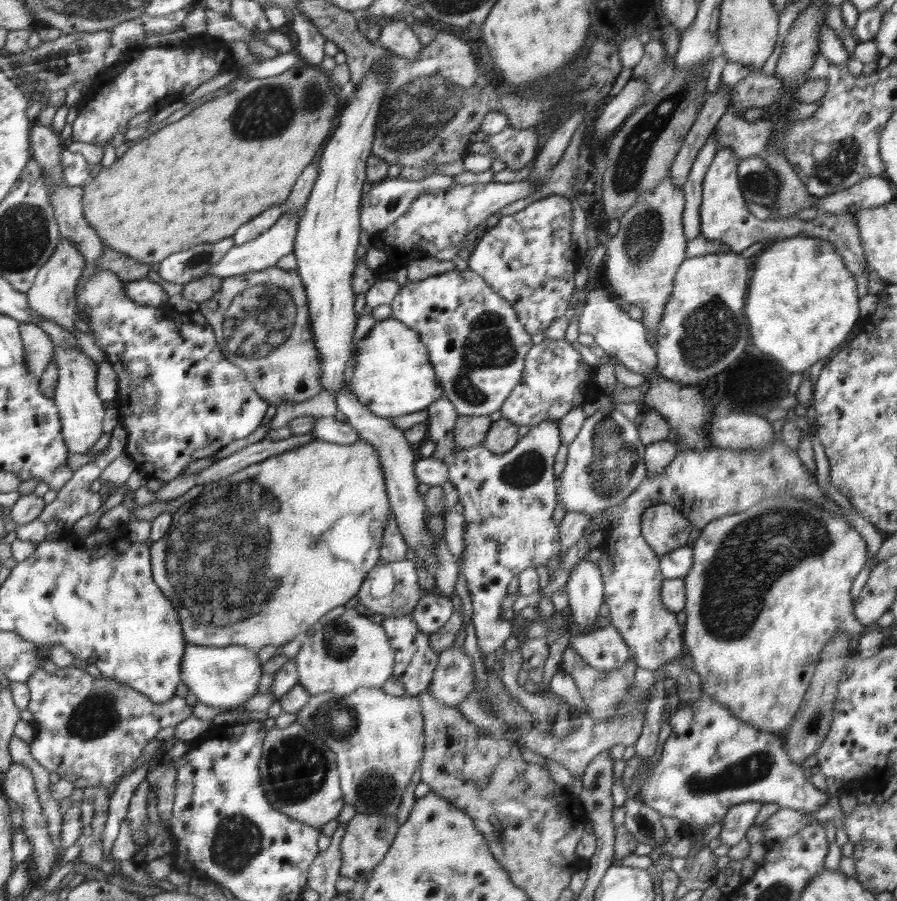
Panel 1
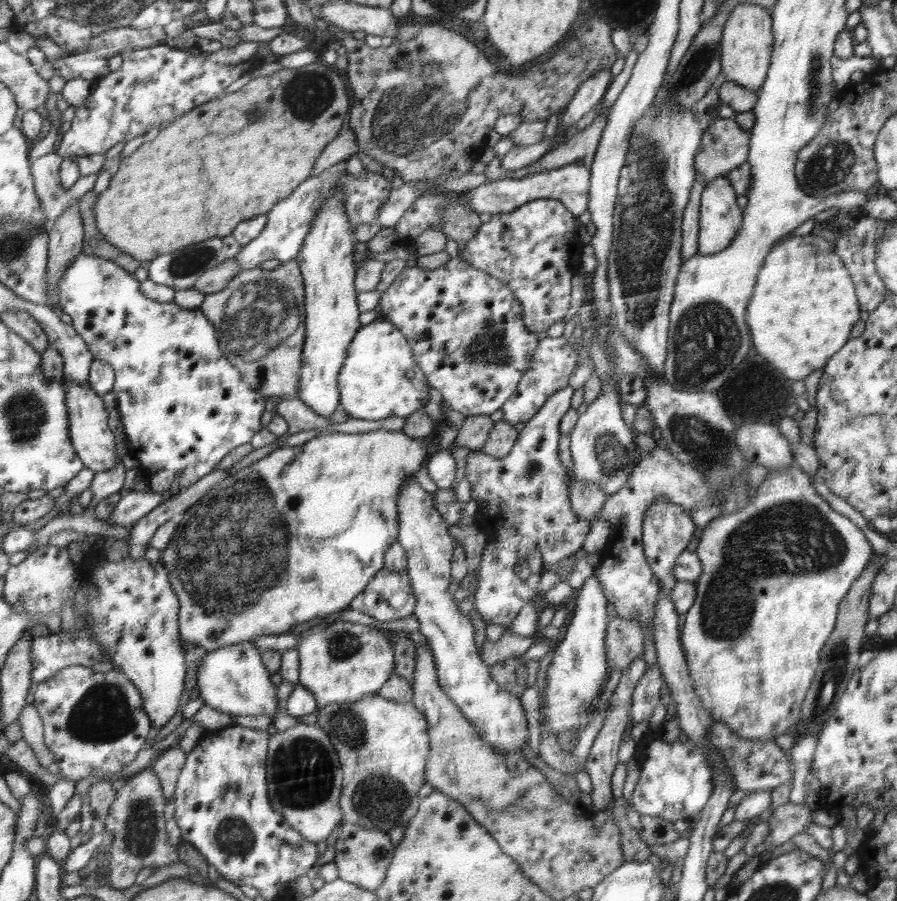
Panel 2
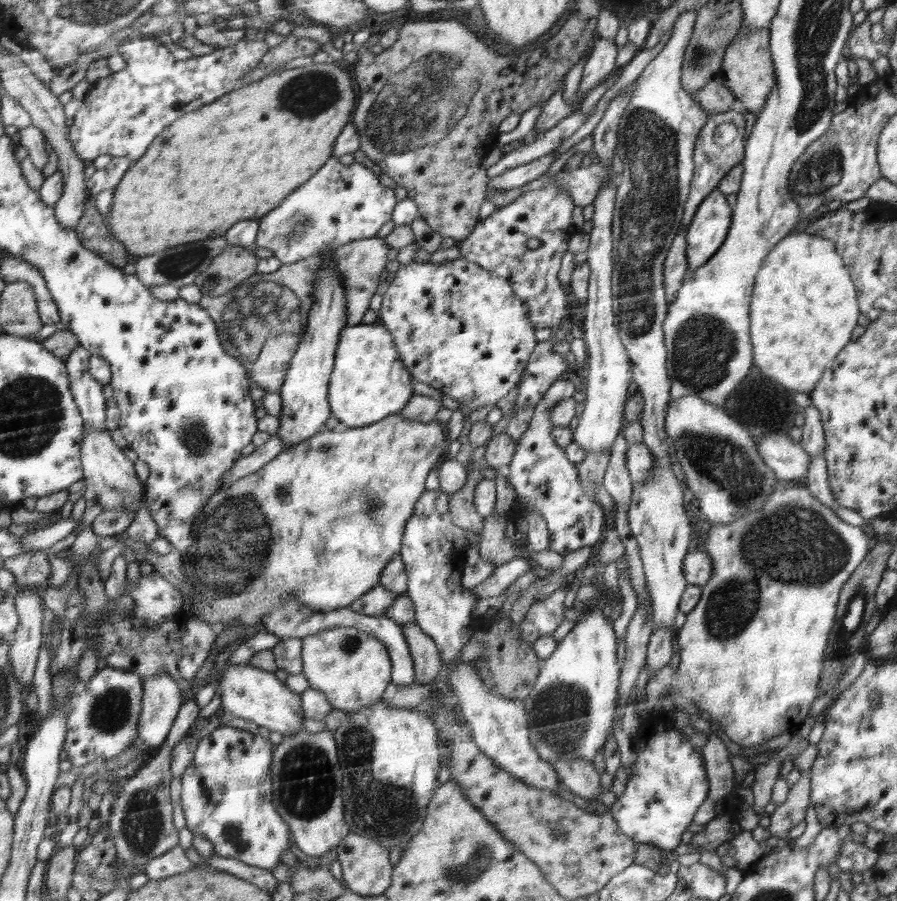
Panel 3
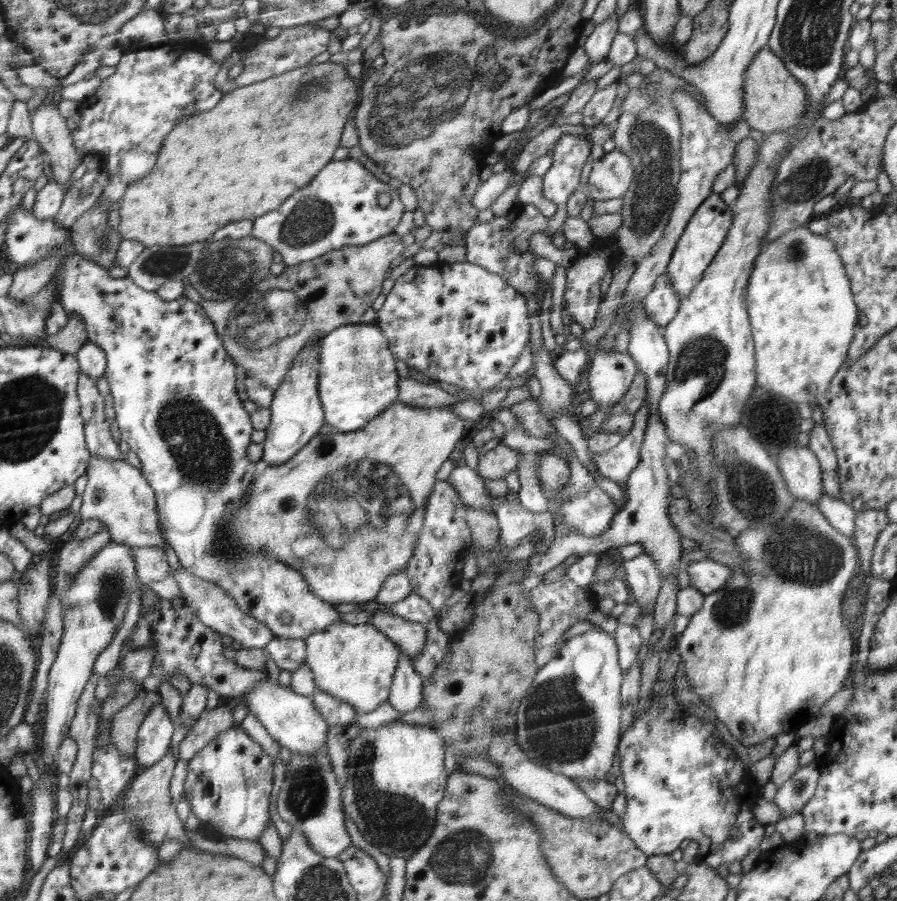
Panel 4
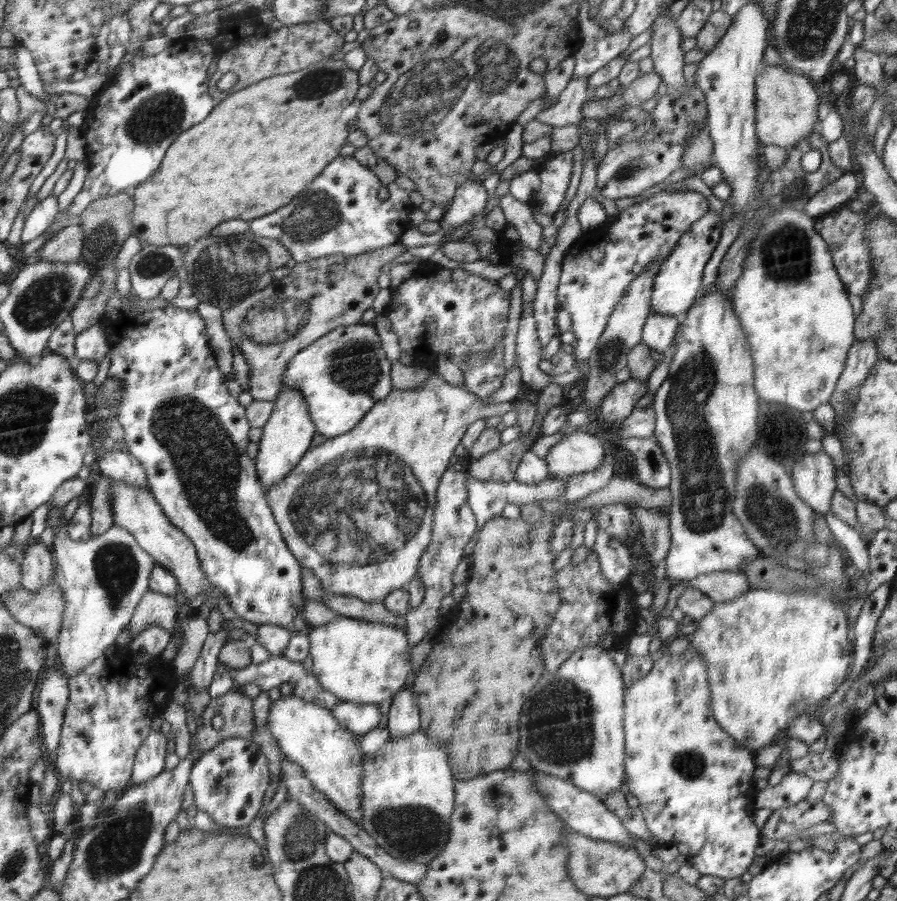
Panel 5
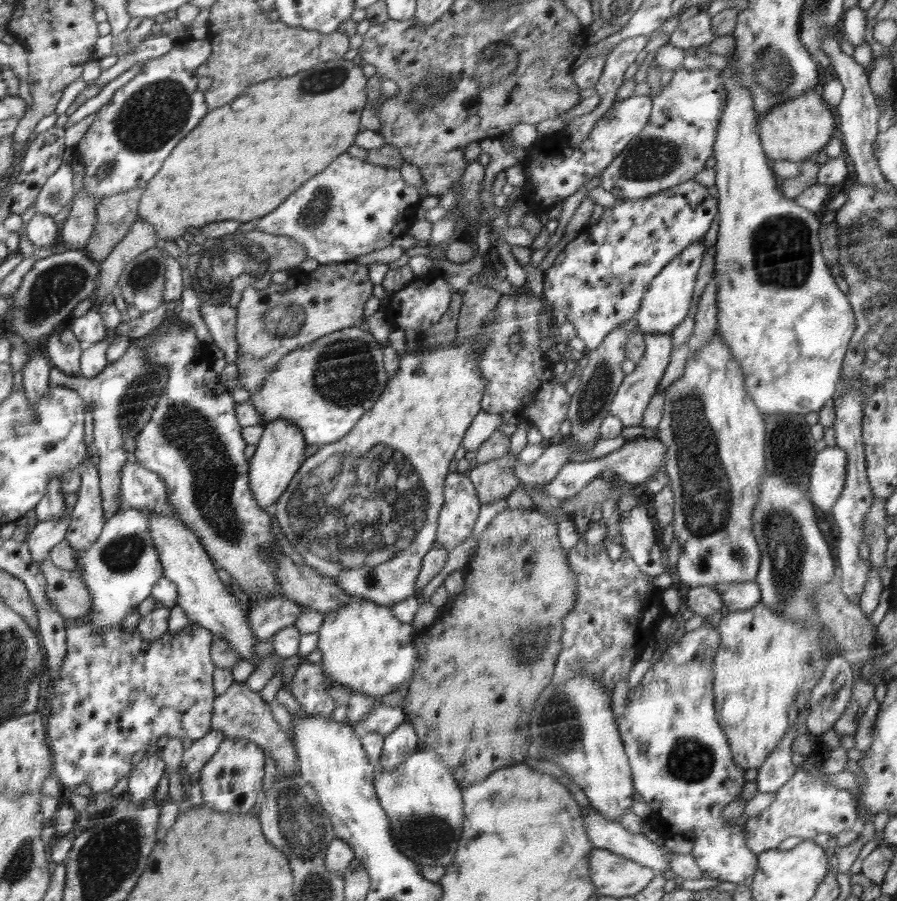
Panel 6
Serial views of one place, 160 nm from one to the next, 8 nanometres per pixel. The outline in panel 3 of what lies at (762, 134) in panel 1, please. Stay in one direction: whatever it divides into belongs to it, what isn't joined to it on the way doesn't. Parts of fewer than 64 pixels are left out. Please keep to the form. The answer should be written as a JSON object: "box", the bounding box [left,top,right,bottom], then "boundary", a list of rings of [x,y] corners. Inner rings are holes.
{"box":[680,110,747,229],"boundary":[[[730,110],[728,112],[723,112],[715,115],[713,118],[708,119],[704,126],[702,126],[701,131],[698,133],[694,152],[694,172],[692,177],[692,183],[690,186],[690,192],[684,208],[684,218],[682,218],[682,224],[680,224],[680,229],[686,229],[694,219],[696,215],[696,210],[700,207],[700,204],[708,197],[714,190],[717,189],[720,180],[726,176],[727,172],[736,163],[742,162],[745,155],[745,141],[747,140],[746,134],[746,122],[745,117],[742,113]],[[724,122],[732,122],[737,126],[738,135],[734,138],[734,141],[726,146],[718,145],[714,141],[714,129]]]}

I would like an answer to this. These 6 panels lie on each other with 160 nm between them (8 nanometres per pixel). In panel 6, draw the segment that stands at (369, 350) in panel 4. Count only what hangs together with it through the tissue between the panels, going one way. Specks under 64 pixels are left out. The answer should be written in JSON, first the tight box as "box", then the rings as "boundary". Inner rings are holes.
{"box":[247,325,389,446],"boundary":[[[360,325],[344,328],[301,346],[282,358],[276,370],[265,378],[266,382],[261,390],[251,393],[247,401],[261,413],[261,417],[265,420],[263,427],[273,420],[287,418],[300,425],[306,441],[310,444],[322,446],[336,443],[349,434],[360,417],[370,410],[383,394],[389,380],[384,367],[382,350],[368,332],[362,332]]]}

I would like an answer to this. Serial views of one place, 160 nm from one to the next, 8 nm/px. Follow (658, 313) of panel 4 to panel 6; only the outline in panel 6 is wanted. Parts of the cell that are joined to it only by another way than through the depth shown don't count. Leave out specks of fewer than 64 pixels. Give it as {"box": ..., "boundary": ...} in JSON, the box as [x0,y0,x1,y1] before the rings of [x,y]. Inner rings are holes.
{"box":[609,333,673,427],"boundary":[[[646,333],[644,356],[636,363],[632,373],[625,375],[620,390],[614,395],[613,403],[610,404],[609,414],[617,416],[624,427],[642,426],[642,419],[650,399],[656,394],[656,388],[662,380],[666,366],[670,362],[670,353],[673,350],[671,335],[664,333]]]}

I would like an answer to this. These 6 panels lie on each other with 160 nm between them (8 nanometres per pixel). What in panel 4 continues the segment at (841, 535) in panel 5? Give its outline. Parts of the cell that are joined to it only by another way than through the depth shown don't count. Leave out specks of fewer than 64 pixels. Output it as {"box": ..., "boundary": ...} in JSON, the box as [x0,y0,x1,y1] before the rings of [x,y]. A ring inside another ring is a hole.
{"box":[816,492,857,538],"boundary":[[[824,492],[816,503],[820,512],[826,517],[826,520],[834,528],[838,529],[838,532],[853,538],[857,513],[854,508],[846,504],[842,499],[826,495]]]}

